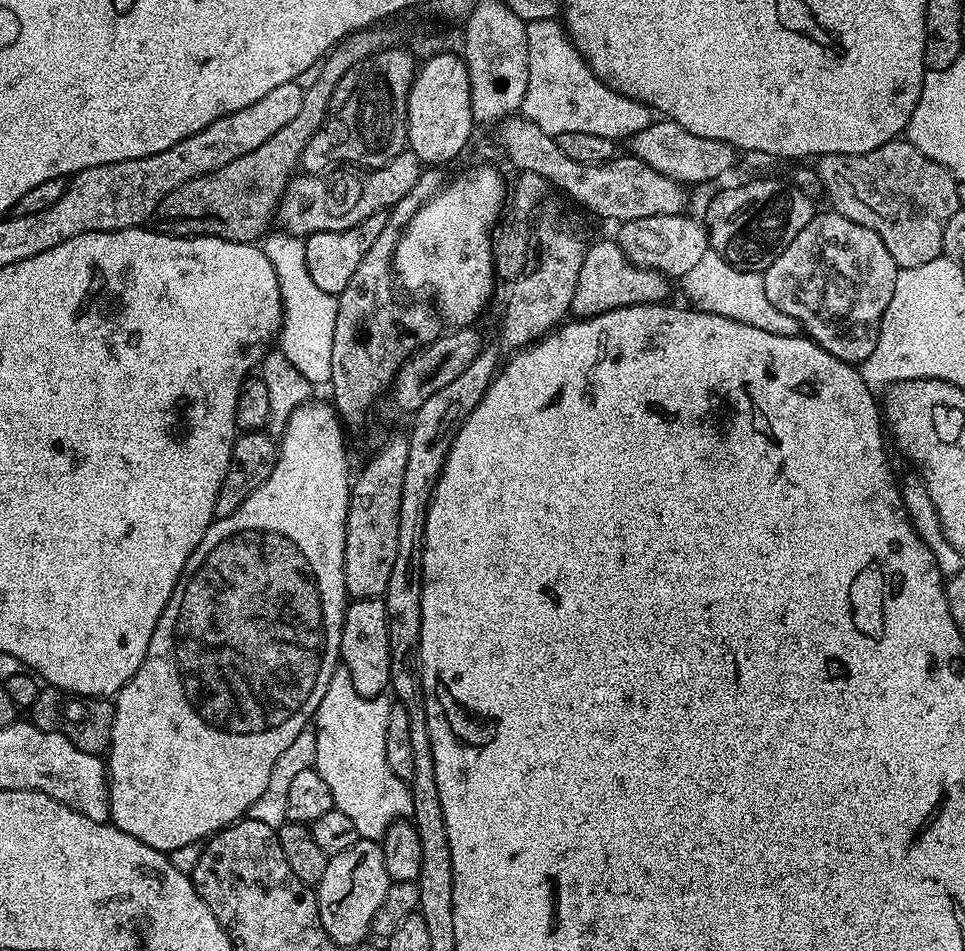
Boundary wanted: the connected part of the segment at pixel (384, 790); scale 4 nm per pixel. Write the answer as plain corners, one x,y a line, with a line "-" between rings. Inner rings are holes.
338,666
330,678
330,686
326,686
326,694
314,717
317,738
316,772
322,774
322,782
330,786
334,807
346,814
350,822
354,822
354,830
358,830
362,840
383,841
386,830
393,822
412,815
412,789
394,774
394,770
390,770
390,762
386,762
386,718
391,709
392,704
387,695
358,694
358,690
354,690
354,682
350,682
350,670

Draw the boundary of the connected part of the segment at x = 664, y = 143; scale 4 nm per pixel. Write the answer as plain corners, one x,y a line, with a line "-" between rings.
667,118
653,119
630,138
631,155
637,156
646,166
654,166
658,174
666,174
666,178
674,178
679,184
708,184
719,176
724,176
736,164
738,150
726,142
718,142
718,138
698,138
698,134
690,134
678,122

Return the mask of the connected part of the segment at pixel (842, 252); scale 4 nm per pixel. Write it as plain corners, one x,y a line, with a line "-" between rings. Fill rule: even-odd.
825,210
817,211
812,220
802,226
794,242
774,258
762,275
766,298
770,298
771,304
778,306
782,314
790,314
790,318
800,324
803,335
822,346
822,350
834,354
834,358
859,366
874,350
886,306
890,306
890,298
894,298
897,271
890,250
886,250
886,242
882,242
874,230
858,226
858,222
850,222
850,218
842,214

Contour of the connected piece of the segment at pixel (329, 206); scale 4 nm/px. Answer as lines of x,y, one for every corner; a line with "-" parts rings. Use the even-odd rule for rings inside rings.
410,150
400,152
388,164
371,170
329,170
323,174
297,174
286,186
276,208
279,227
290,235
307,238
319,232
353,228
370,214
391,210
418,182
422,162

